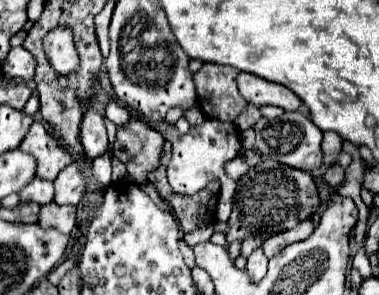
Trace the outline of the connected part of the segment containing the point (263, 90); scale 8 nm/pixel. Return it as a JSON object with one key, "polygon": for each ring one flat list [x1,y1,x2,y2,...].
{"polygon":[[248,72,238,74,238,90,240,90,242,98,254,106,270,104,270,106,278,106,286,112,298,110,302,106,302,102,286,86,268,82,264,78,248,74]]}

